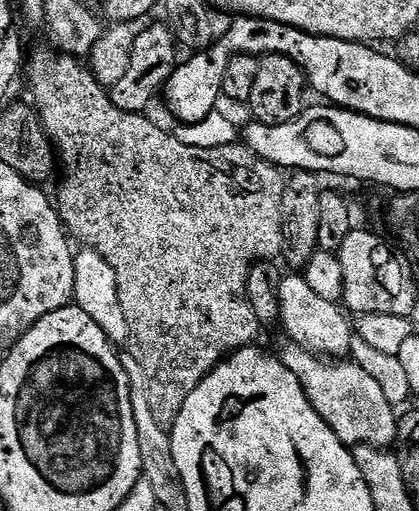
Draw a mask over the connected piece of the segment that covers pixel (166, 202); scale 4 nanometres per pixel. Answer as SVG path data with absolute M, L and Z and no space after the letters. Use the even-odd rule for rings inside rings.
M55 49L36 50L32 59L27 59L26 74L28 70L28 82L32 85L32 98L35 109L40 116L40 122L44 131L58 155L59 165L64 170L64 183L60 186L60 202L58 198L58 213L65 231L77 243L83 244L89 250L97 250L99 254L114 268L114 276L118 280L118 300L122 300L122 312L126 312L128 332L131 341L136 341L136 354L140 357L140 370L148 381L146 395L150 402L150 409L154 414L154 420L160 426L171 428L176 422L176 413L182 408L186 396L198 388L198 384L207 374L211 374L221 362L245 346L253 345L256 337L262 333L260 322L254 316L254 308L248 299L246 282L250 268L257 262L272 260L284 249L284 217L282 216L282 196L284 195L285 175L277 167L269 162L263 162L253 150L244 144L233 144L222 148L194 148L182 144L182 140L176 138L175 133L163 130L155 126L144 114L131 114L122 112L112 102L112 95L105 87L97 82L91 69L81 59L72 57L71 54L57 53ZM182 330L182 342L186 348L178 348L178 352L170 352L170 348L164 344L164 334Z

